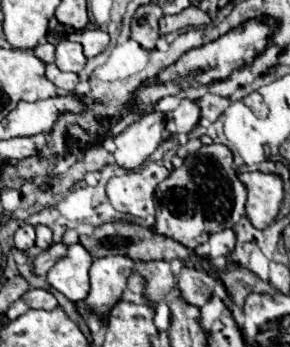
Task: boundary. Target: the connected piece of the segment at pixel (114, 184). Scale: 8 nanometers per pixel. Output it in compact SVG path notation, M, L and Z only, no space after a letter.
M152 161L140 169L124 173L122 177L112 177L106 187L108 201L120 213L128 213L144 221L154 219L154 189L168 175L170 171L162 163Z

